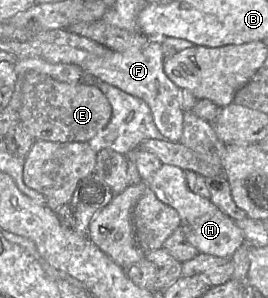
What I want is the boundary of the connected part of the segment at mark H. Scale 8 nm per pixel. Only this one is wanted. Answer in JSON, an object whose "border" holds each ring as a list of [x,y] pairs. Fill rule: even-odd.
{"border":[[[162,164],[145,183],[160,201],[178,212],[181,219],[180,227],[184,229],[188,241],[198,253],[232,258],[235,251],[245,242],[244,235],[235,220],[223,213],[210,199],[195,194],[188,188],[185,171],[181,168]]]}

